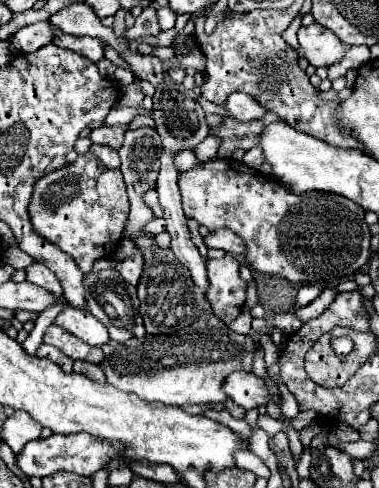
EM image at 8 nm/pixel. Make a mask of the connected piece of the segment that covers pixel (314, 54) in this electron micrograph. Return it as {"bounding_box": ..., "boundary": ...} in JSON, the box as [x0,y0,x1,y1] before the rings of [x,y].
{"bounding_box":[297,23,349,67],"boundary":[[[319,23],[301,27],[297,37],[303,55],[313,67],[331,67],[339,63],[349,49],[331,29],[325,29]]]}

